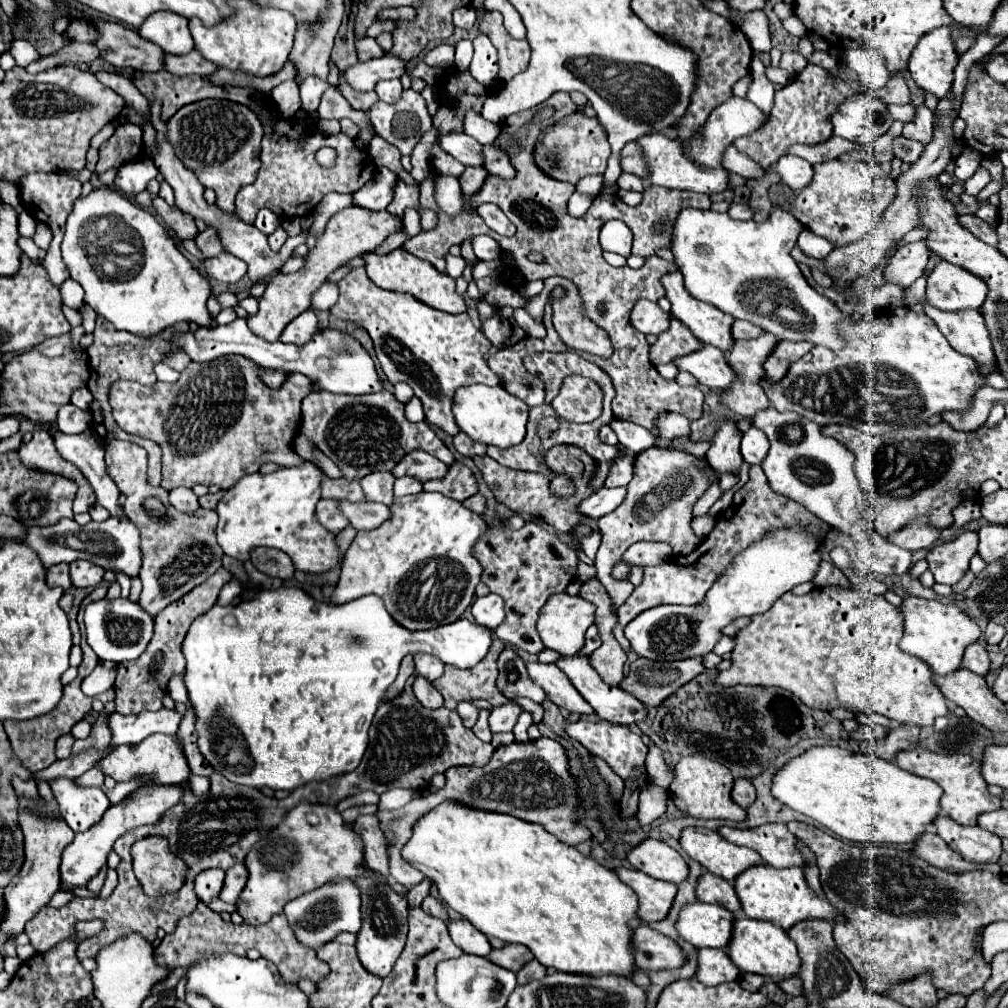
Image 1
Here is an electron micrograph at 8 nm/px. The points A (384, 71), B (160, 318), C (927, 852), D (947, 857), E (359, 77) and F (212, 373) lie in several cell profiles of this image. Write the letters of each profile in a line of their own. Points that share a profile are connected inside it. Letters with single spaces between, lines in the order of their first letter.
A E
B
C D
F

